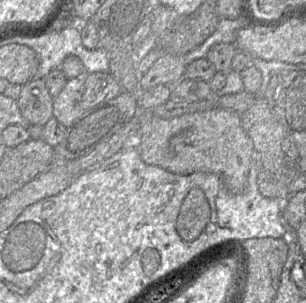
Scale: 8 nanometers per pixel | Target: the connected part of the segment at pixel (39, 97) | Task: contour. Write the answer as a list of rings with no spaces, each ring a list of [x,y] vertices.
[[[42,78],[22,85],[18,89],[17,103],[26,125],[44,126],[53,116],[53,99]]]

